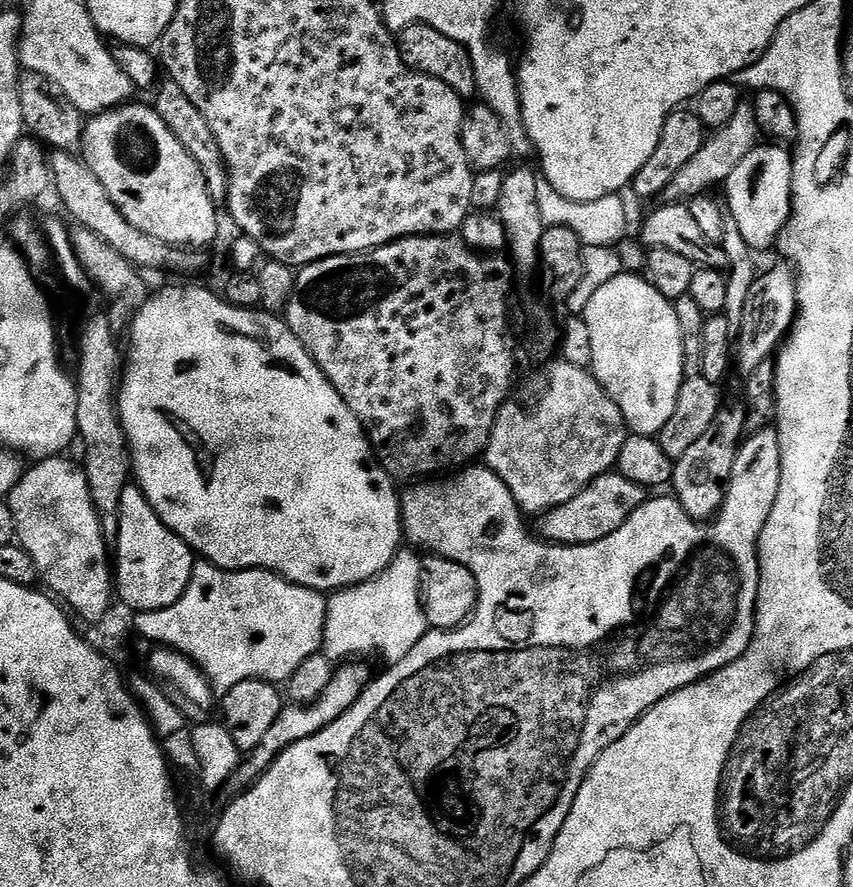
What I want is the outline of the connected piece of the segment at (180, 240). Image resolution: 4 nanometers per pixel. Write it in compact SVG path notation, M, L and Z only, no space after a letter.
M129 102L119 108L111 108L108 112L97 112L84 125L84 143L82 159L88 169L106 186L106 194L110 194L110 202L130 222L130 226L138 226L142 234L150 234L150 238L158 238L167 244L189 250L207 249L207 244L216 240L220 232L220 224L216 221L218 206L210 198L210 190L206 178L202 178L202 170L192 155L174 138L170 126L162 122L155 107Z

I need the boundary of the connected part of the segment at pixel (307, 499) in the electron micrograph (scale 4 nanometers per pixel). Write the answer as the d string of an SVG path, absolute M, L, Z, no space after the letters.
M168 288L161 296L149 295L132 320L131 332L132 349L126 352L118 403L120 421L128 439L128 449L132 452L132 476L150 506L154 506L158 518L162 518L171 532L188 543L197 557L228 572L242 572L250 568L275 572L291 584L325 594L366 582L390 566L402 548L397 485L377 461L364 424L358 422L354 410L346 406L342 394L334 390L300 339L288 329L287 319L263 310L236 308L219 295L216 297L208 288Z

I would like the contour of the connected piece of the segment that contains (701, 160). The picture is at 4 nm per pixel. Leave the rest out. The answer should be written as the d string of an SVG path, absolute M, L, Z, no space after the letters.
M741 102L734 118L730 118L730 122L726 122L726 126L715 129L705 139L702 150L698 150L698 154L694 154L694 158L690 158L690 162L686 162L686 166L682 166L682 170L678 170L678 176L674 178L674 182L670 182L668 187L667 199L672 202L687 202L693 196L705 195L712 190L715 184L727 185L730 174L734 174L734 170L738 170L738 162L742 162L742 158L746 158L746 154L755 150L761 136L762 133L756 121L756 112L751 103Z

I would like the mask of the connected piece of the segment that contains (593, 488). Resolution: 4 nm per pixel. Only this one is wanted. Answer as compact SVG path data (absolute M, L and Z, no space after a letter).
M618 471L604 472L596 476L594 482L578 493L570 502L562 502L562 506L552 508L539 517L539 539L553 544L593 544L602 542L610 534L614 534L628 521L630 514L644 505L646 489L638 486L638 482L630 482L630 478L622 478Z

